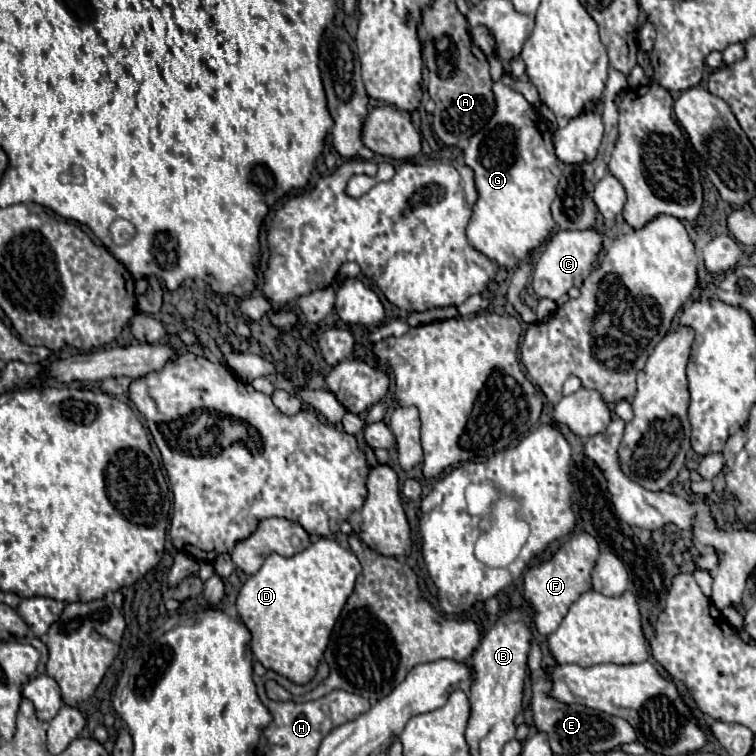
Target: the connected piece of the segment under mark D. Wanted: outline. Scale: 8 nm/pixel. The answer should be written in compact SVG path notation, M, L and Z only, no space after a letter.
M320 537L292 557L270 553L260 571L246 579L236 599L240 621L252 635L252 653L256 659L266 669L298 685L308 683L316 673L332 627L354 589L360 569L360 561L352 551L326 537Z

